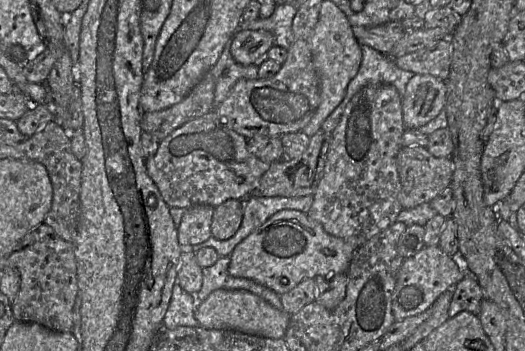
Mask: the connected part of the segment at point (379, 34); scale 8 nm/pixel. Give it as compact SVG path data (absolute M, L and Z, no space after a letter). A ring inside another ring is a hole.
M390 22L375 27L353 27L354 36L360 45L370 46L387 55L406 32L400 22Z

